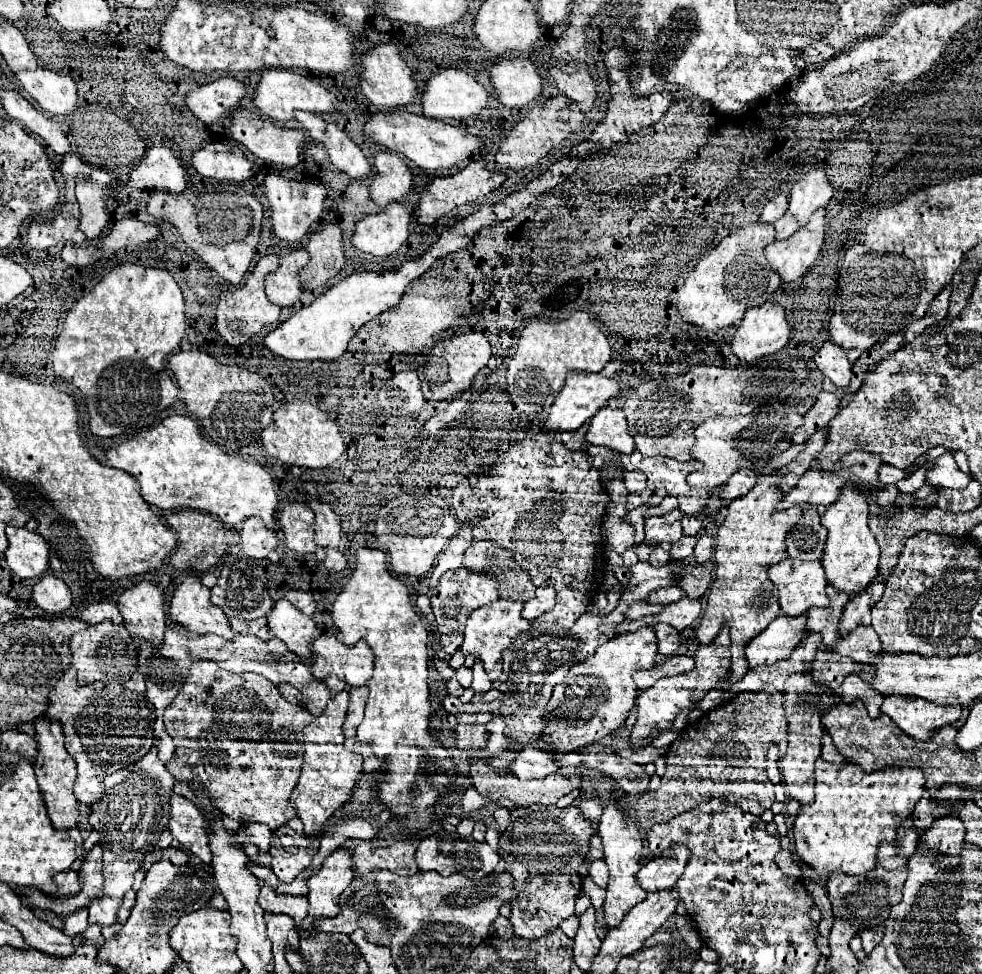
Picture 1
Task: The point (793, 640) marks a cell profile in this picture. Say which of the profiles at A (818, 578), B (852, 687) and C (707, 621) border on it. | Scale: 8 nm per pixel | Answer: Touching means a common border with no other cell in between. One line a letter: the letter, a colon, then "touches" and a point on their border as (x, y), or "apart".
A: touches (792, 615)
B: apart
C: touches (754, 637)

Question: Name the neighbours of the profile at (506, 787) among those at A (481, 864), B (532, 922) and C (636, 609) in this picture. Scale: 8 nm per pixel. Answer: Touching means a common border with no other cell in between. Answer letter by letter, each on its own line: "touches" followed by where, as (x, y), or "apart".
A: apart
B: touches (525, 805)
C: apart

